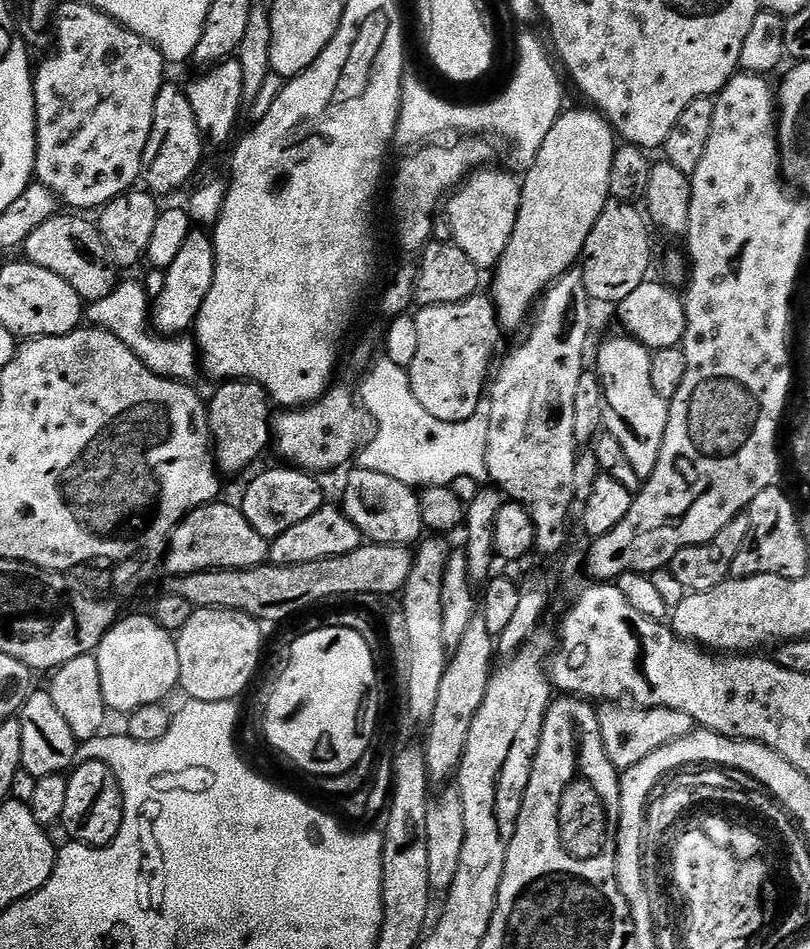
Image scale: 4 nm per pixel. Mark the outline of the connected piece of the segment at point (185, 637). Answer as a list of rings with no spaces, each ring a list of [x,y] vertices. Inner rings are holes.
[[[198,608],[193,611],[190,622],[182,626],[176,636],[178,646],[178,670],[180,671],[179,691],[185,692],[188,700],[198,702],[235,701],[236,696],[244,692],[244,687],[252,680],[256,667],[260,664],[260,647],[264,644],[264,636],[260,633],[261,621],[244,612],[222,610],[221,608]]]

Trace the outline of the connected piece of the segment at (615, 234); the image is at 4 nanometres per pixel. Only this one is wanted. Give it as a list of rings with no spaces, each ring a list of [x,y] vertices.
[[[609,199],[598,222],[594,222],[594,230],[590,230],[590,238],[586,238],[582,257],[584,285],[589,300],[597,305],[618,306],[626,298],[630,298],[630,294],[634,294],[640,284],[649,279],[652,236],[648,233],[648,228],[650,229],[649,221],[637,205]]]

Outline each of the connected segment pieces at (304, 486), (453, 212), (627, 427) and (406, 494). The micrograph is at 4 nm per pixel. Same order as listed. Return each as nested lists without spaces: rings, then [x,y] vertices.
[[[291,466],[280,467],[284,468],[272,468],[269,472],[254,477],[244,492],[244,501],[239,501],[238,504],[246,522],[250,522],[250,526],[254,526],[254,530],[265,536],[269,542],[275,540],[278,534],[286,534],[290,526],[298,526],[298,522],[310,518],[310,514],[326,504],[324,492],[315,475]]]
[[[473,171],[447,197],[442,216],[444,212],[445,218],[448,219],[448,228],[452,231],[451,243],[466,250],[466,255],[470,262],[474,262],[474,266],[481,270],[492,270],[504,257],[506,246],[510,246],[510,238],[518,222],[522,184],[508,172],[484,171]]]
[[[627,334],[619,335],[606,341],[596,356],[595,367],[603,392],[603,427],[607,435],[622,442],[622,450],[626,450],[626,458],[630,458],[630,466],[634,466],[634,471],[642,478],[647,478],[654,474],[654,466],[658,466],[666,434],[669,401],[663,400],[654,390],[650,378],[650,349]]]
[[[357,467],[355,471],[344,484],[342,510],[358,526],[361,537],[374,544],[415,545],[426,532],[417,489],[398,482],[398,478],[378,474],[378,470]]]

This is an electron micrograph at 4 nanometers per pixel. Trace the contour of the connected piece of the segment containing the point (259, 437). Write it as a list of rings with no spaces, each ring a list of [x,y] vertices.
[[[230,380],[216,388],[214,398],[207,401],[208,428],[212,431],[212,446],[216,467],[221,473],[236,476],[244,472],[267,448],[273,439],[268,408],[270,397],[261,384],[253,380]]]

